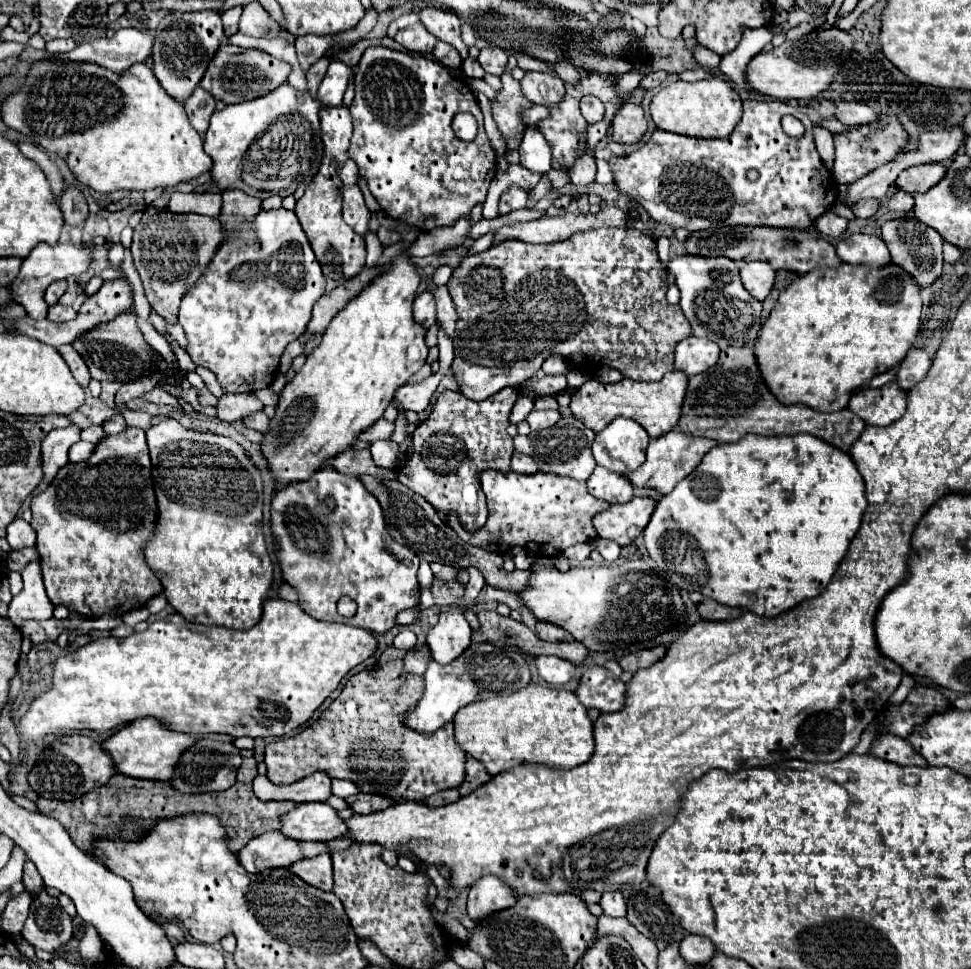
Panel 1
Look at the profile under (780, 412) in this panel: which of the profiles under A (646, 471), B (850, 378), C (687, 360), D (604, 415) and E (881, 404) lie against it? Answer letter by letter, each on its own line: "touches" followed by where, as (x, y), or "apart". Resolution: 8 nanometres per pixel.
A: touches (697, 436)
B: touches (775, 395)
C: touches (710, 369)
D: touches (682, 402)
E: touches (857, 415)

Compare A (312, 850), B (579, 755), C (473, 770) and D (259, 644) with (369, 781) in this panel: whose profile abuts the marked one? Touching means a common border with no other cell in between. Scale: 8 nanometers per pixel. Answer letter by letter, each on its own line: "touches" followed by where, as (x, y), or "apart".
A: apart
B: touches (456, 740)
C: touches (464, 772)
D: touches (294, 732)

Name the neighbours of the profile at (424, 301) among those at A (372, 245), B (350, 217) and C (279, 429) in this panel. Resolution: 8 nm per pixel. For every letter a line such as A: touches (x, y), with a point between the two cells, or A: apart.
A: apart
B: apart
C: touches (414, 316)

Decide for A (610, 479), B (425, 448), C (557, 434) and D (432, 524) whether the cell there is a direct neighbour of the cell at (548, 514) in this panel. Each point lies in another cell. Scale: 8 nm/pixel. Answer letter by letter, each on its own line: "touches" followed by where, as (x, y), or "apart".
A: touches (595, 495)
B: touches (485, 500)
C: touches (561, 475)
D: touches (469, 543)

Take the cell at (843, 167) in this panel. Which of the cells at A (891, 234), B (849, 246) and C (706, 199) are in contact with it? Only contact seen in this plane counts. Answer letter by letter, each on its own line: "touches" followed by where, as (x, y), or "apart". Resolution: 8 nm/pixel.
A: apart
B: apart
C: touches (834, 178)

